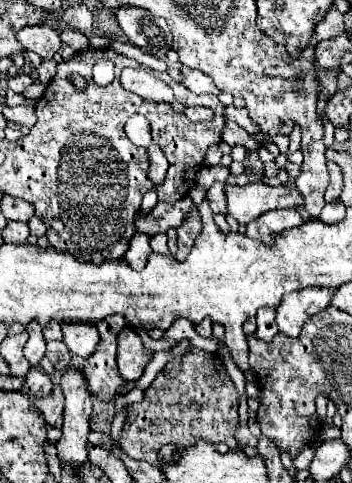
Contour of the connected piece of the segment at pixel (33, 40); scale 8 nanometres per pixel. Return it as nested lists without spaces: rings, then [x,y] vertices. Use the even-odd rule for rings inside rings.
[[[35,25],[35,27],[23,27],[17,33],[17,39],[21,41],[25,51],[37,53],[41,59],[53,59],[53,55],[61,47],[61,39],[57,31],[49,25]]]

